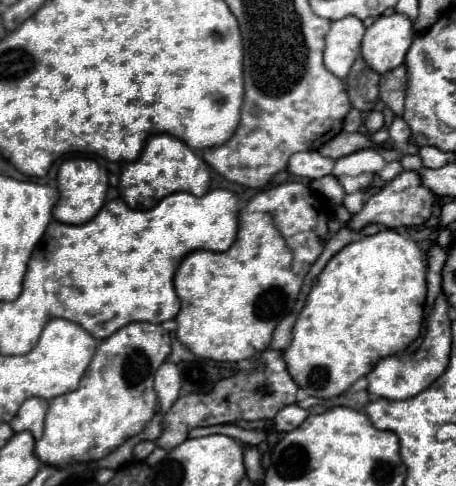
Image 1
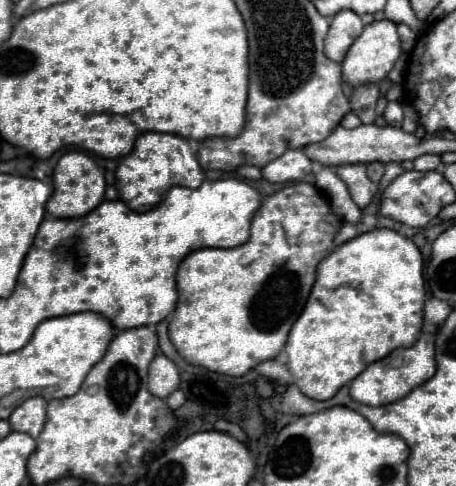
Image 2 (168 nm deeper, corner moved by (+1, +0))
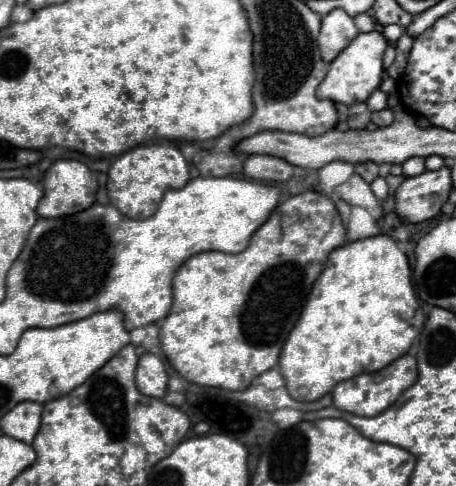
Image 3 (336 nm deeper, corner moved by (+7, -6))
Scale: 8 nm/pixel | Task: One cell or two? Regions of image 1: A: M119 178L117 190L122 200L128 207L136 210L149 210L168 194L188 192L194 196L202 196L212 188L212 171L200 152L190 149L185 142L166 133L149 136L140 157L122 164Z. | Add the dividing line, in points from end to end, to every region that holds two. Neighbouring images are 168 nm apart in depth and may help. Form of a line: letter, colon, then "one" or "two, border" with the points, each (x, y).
A: one

